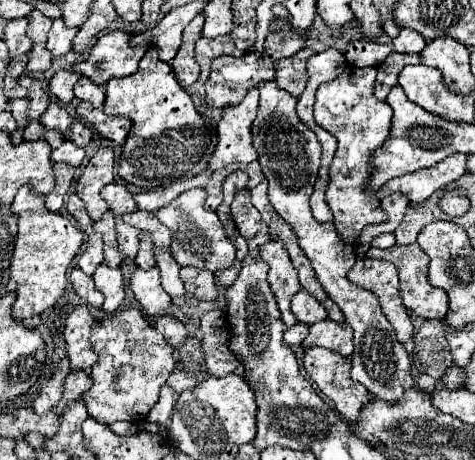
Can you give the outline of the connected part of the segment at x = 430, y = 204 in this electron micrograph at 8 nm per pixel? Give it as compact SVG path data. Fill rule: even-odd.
M435 192L429 200L421 202L421 204L409 204L399 228L395 230L395 238L399 246L405 244L413 244L417 240L417 234L423 230L423 226L427 226L429 222L438 220L449 220L446 214L443 214L437 206L439 198L443 192Z

